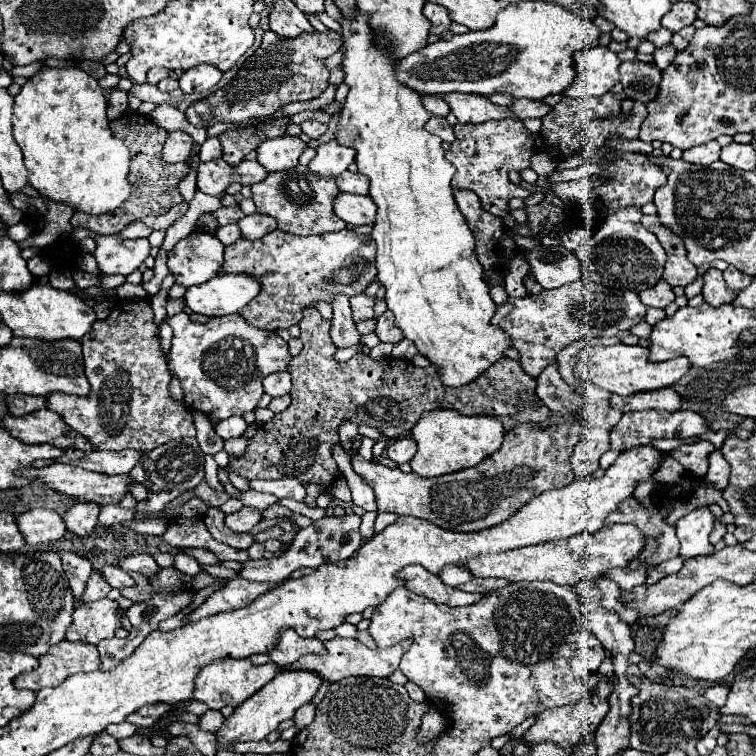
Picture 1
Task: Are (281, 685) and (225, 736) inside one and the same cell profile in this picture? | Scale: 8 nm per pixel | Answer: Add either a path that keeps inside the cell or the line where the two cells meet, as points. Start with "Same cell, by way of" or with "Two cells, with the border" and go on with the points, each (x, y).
Same cell, by way of (271, 705), (229, 734)

